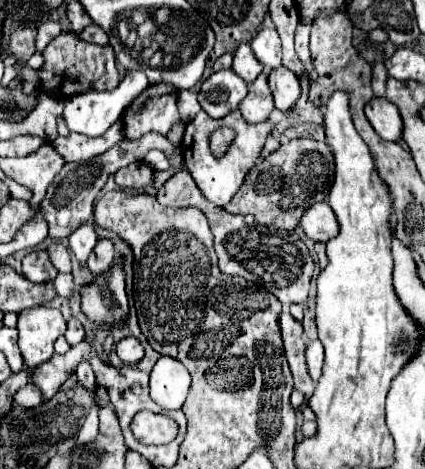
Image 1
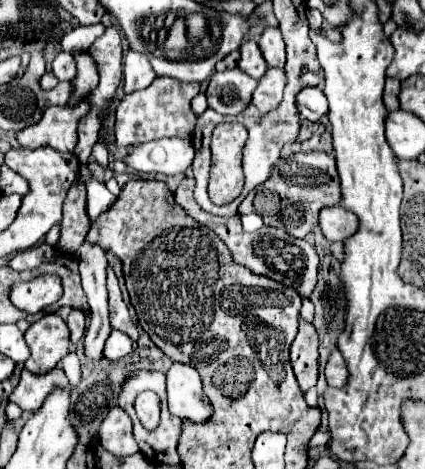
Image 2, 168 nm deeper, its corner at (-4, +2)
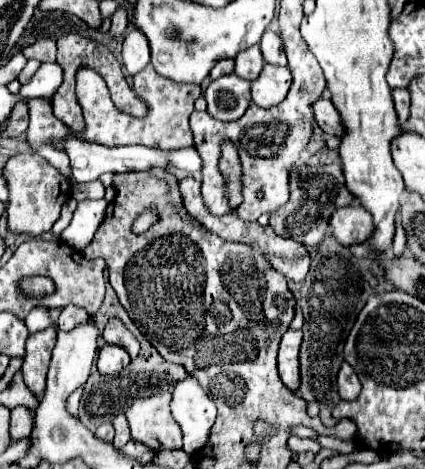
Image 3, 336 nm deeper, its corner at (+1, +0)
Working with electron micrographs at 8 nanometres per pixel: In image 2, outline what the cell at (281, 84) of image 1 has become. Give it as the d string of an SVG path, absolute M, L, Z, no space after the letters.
M304 87L296 95L296 107L298 107L302 119L320 121L320 117L328 111L328 101L320 87Z

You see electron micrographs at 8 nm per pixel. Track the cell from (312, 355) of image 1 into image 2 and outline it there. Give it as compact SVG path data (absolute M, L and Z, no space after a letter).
M338 351L330 353L324 367L324 375L330 387L342 387L346 383L346 363Z

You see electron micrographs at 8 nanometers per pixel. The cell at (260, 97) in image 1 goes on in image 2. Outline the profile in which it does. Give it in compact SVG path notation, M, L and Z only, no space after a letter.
M268 69L252 93L252 105L260 113L268 113L276 109L282 101L284 85L286 85L284 69Z

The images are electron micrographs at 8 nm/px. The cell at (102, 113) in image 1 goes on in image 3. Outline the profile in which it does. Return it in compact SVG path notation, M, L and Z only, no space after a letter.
M137 27L131 29L123 41L123 63L131 75L149 63L149 41Z

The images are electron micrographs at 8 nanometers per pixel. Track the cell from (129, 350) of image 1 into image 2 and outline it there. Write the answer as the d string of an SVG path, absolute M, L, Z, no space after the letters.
M112 331L110 337L106 339L106 347L104 347L104 357L116 361L122 359L126 355L130 355L134 351L136 341L132 341L130 337L126 337L126 333L120 331Z

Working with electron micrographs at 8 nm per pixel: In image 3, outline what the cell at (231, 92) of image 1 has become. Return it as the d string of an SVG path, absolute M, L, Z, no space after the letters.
M235 73L223 75L207 87L205 99L211 117L219 121L235 121L243 117L251 103L251 83Z

